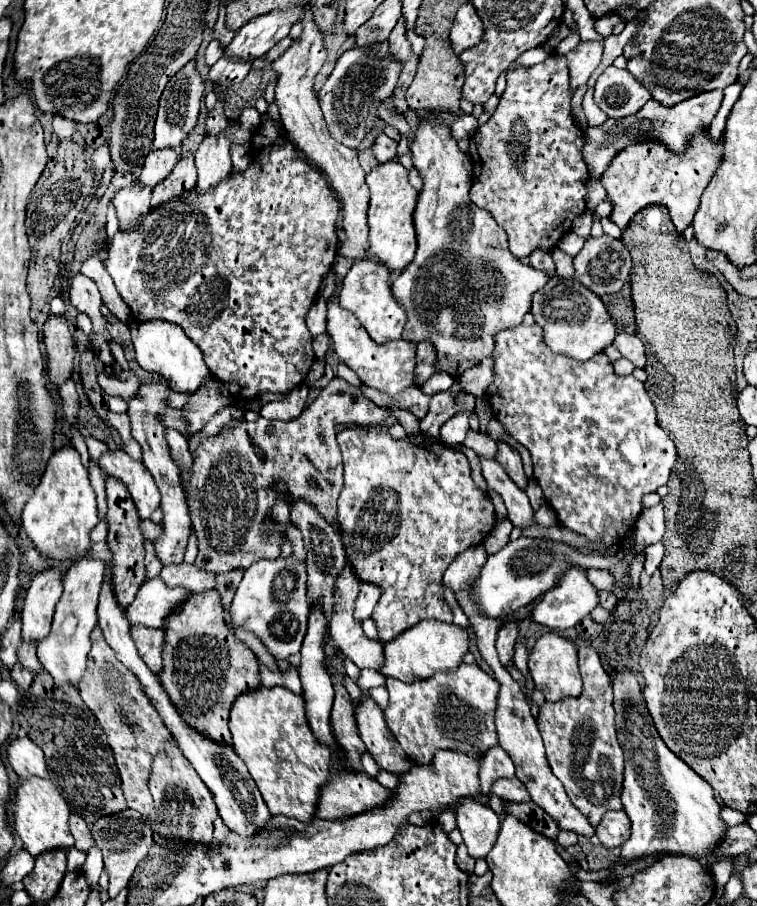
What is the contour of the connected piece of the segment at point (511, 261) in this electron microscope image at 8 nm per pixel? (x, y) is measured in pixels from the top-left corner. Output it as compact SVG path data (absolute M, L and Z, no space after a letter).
M422 117L410 151L412 163L422 177L422 189L418 191L416 209L412 213L418 249L414 261L394 277L392 295L408 313L402 339L412 343L430 341L436 347L436 371L446 371L448 375L458 377L492 353L498 331L522 323L524 315L530 311L532 295L544 287L548 275L514 259L508 249L504 229L496 225L488 211L470 203L468 191L472 187L472 159L458 149L448 123L434 117Z

